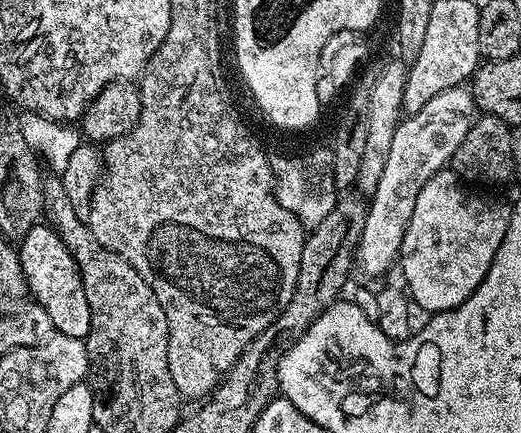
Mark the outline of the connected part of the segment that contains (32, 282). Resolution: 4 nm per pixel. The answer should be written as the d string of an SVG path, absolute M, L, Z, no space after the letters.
M39 224L31 228L17 243L18 259L22 274L26 277L27 291L34 294L33 301L48 312L57 333L69 338L85 340L90 334L90 305L84 296L84 284L72 252L64 244L57 230L49 224Z

